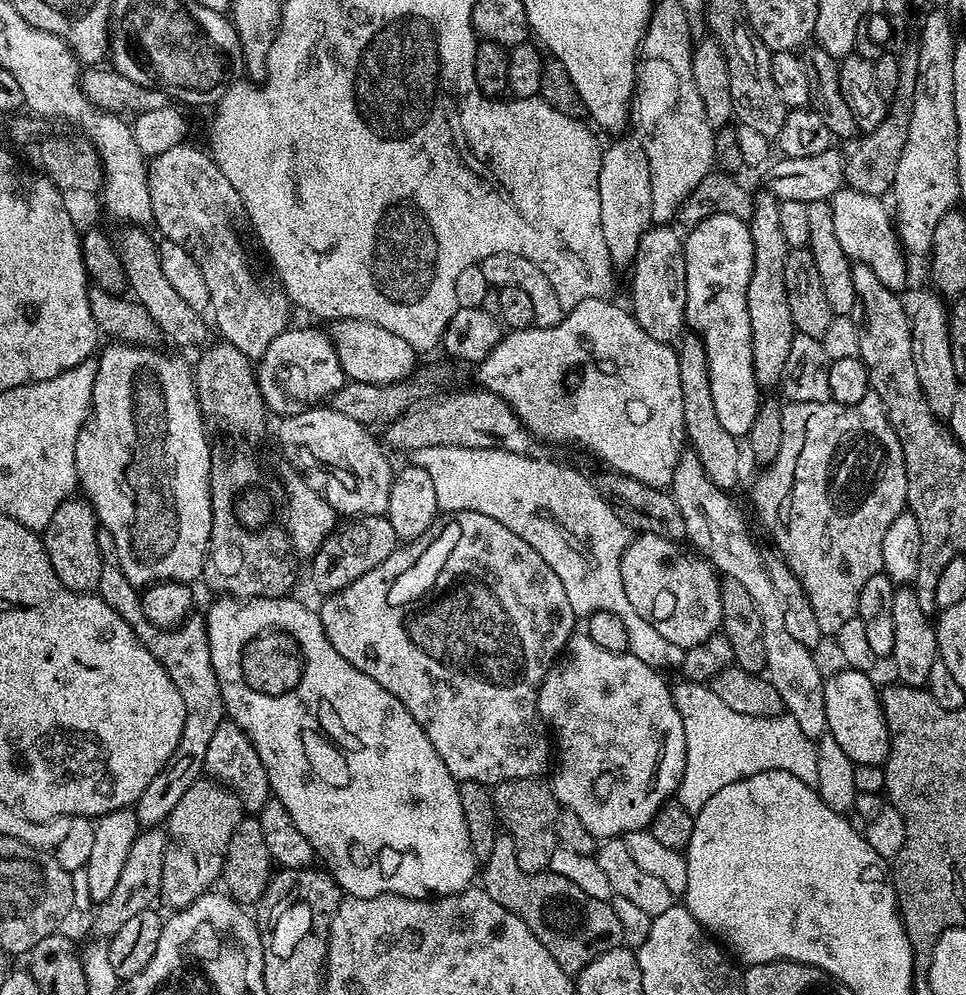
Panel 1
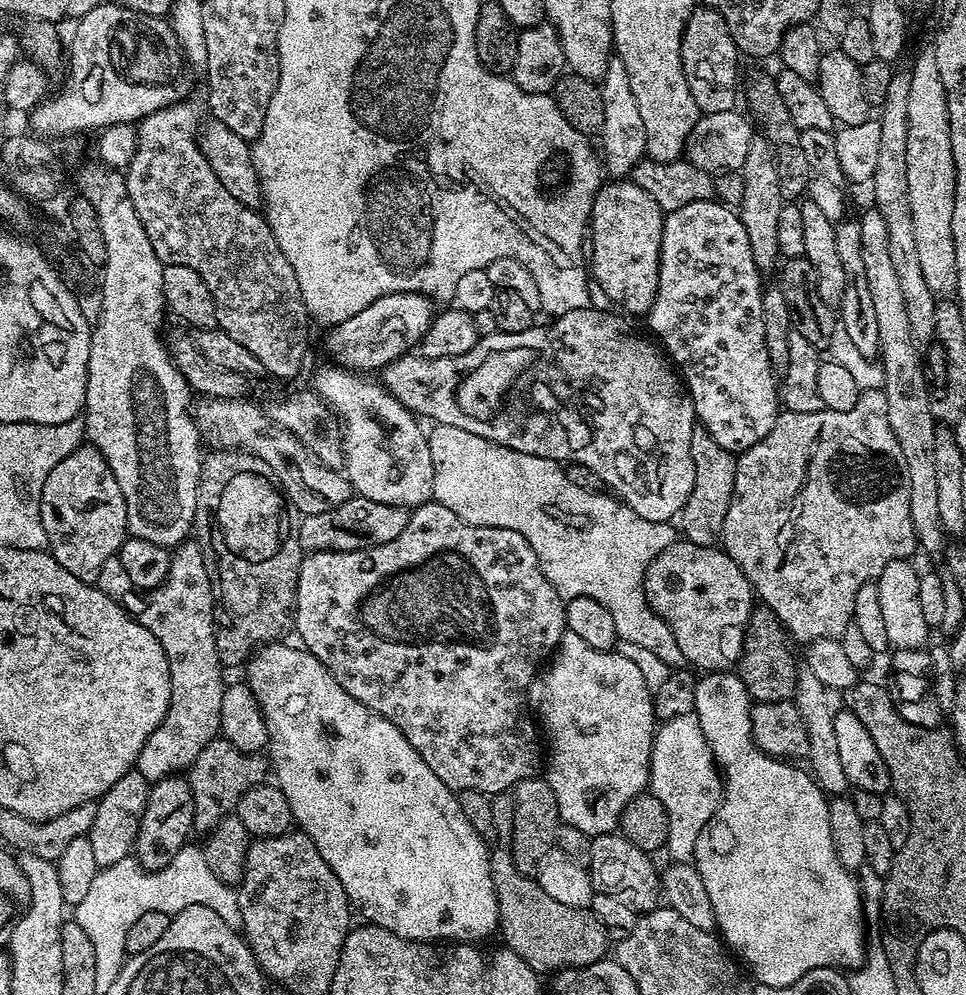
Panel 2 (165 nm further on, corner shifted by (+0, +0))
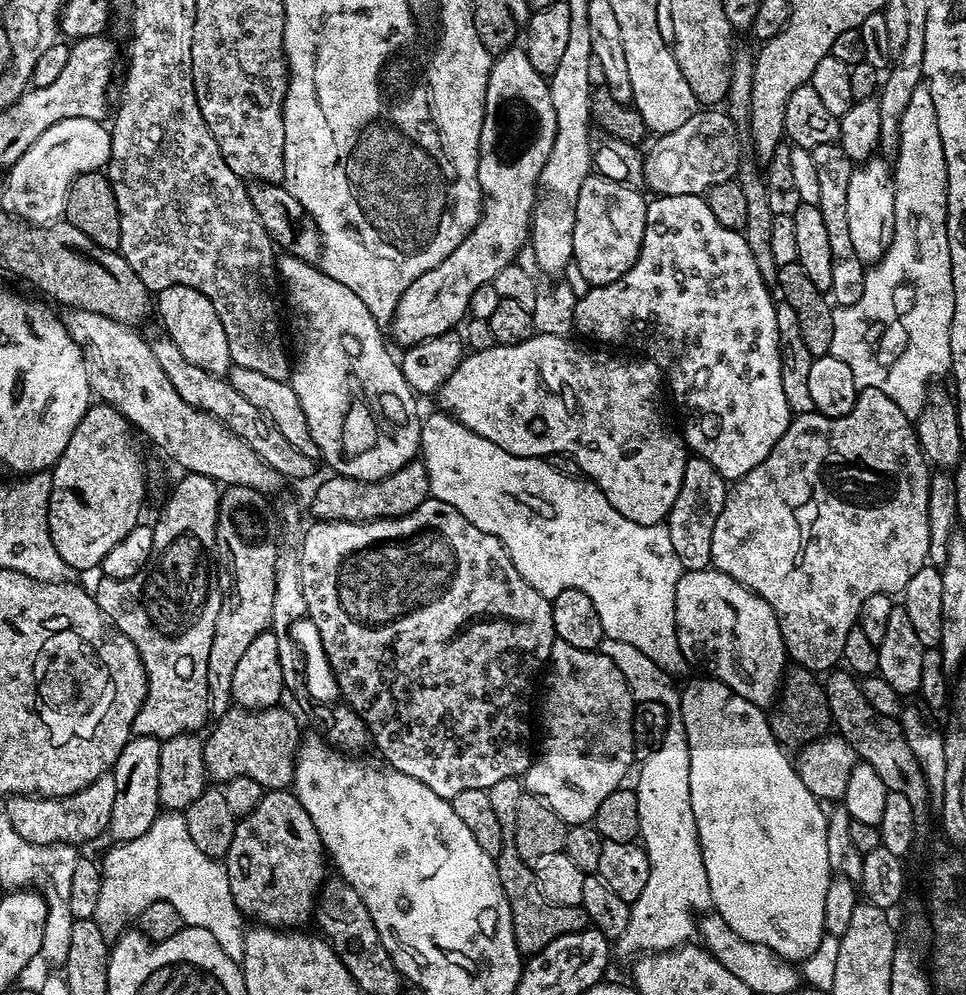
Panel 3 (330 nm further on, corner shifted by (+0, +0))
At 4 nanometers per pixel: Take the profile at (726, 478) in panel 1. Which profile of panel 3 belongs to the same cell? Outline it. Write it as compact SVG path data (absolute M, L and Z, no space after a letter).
M689 455L686 470L682 474L682 490L678 490L678 498L674 498L674 506L667 518L670 530L670 542L674 545L674 554L678 554L681 569L693 572L709 567L712 563L710 538L714 534L714 522L718 522L718 514L722 514L722 506L728 497L729 485L700 456Z

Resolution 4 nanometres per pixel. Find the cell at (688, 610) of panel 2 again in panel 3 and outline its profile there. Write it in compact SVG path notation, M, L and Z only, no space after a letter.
M711 566L693 572L684 570L674 590L674 618L678 646L693 669L701 668L704 671L701 673L730 686L734 694L742 694L742 698L754 702L759 708L767 709L777 699L790 657L784 647L778 618L760 595L730 578L730 574Z

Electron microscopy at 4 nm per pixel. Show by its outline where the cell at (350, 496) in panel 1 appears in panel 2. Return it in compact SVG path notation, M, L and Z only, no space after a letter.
M210 396L197 399L194 404L194 419L205 445L250 452L253 456L262 458L262 462L270 466L277 485L286 490L287 499L297 513L309 516L325 512L331 505L346 502L353 495L351 484L339 471L336 473L332 468L323 468L318 461L311 460L308 457L309 449L297 442L291 432L272 421L267 411L260 409L259 412L252 398L223 400Z

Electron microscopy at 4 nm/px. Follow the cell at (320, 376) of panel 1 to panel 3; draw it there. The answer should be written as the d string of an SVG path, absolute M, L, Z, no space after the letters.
M513 46L493 59L486 82L482 134L478 138L480 220L434 270L426 270L422 278L414 278L406 286L390 321L393 338L403 346L453 331L468 316L474 290L491 284L494 274L513 263L529 243L536 184L554 145L555 114L548 83L530 66L523 47Z

